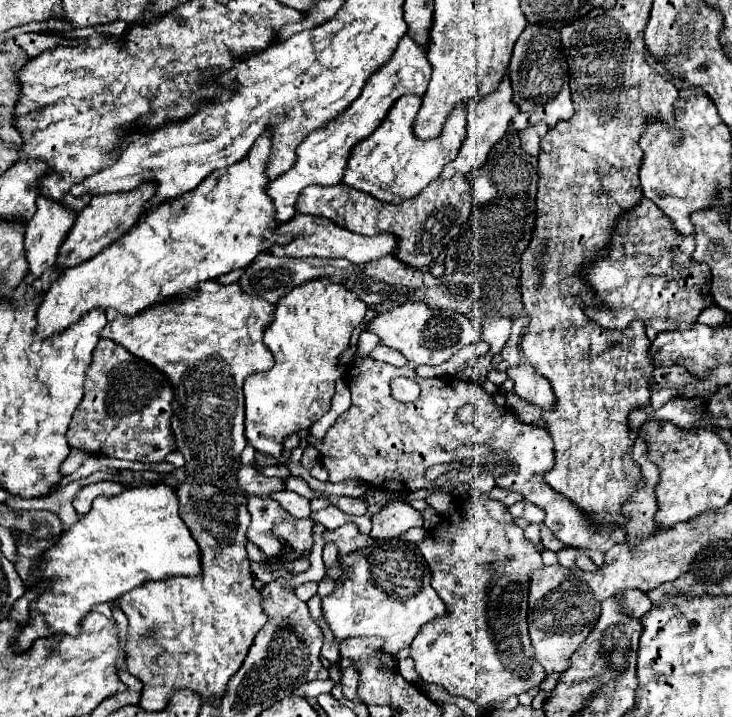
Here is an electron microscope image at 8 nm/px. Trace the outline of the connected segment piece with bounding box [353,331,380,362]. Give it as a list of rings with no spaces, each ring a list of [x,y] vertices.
[[[364,331],[360,334],[359,345],[353,357],[353,362],[360,357],[367,356],[379,343],[379,337],[370,331]]]

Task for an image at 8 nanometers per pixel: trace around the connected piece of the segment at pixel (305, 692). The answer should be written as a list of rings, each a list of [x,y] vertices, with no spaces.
[[[327,679],[327,681],[309,681],[297,689],[293,689],[295,695],[301,695],[301,697],[319,697],[323,693],[329,693],[333,687],[333,681]]]

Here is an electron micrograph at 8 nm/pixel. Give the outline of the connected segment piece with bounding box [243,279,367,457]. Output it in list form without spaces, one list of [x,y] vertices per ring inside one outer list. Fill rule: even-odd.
[[[327,279],[307,281],[295,287],[289,295],[279,299],[275,309],[275,319],[265,331],[265,345],[275,357],[275,365],[267,373],[257,373],[245,379],[243,393],[245,393],[245,437],[247,443],[271,457],[279,457],[283,453],[285,437],[299,433],[301,429],[309,429],[321,415],[325,415],[331,407],[331,397],[335,393],[337,379],[345,377],[345,369],[339,367],[341,353],[349,347],[351,333],[359,327],[361,319],[365,317],[367,305],[353,295],[343,285],[333,285]]]

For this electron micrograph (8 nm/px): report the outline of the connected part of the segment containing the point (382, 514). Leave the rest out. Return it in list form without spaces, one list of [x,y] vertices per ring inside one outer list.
[[[389,503],[377,515],[373,515],[373,529],[369,533],[371,539],[399,539],[411,527],[421,527],[423,517],[409,503]]]

